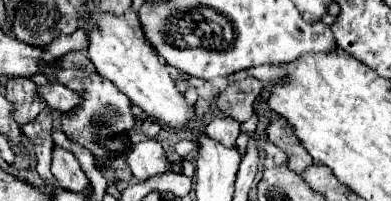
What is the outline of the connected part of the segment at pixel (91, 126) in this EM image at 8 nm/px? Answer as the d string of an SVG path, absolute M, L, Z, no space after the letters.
M69 52L69 54L61 56L59 66L55 68L55 76L57 76L59 84L83 94L83 102L63 116L63 120L61 120L63 132L71 140L81 142L83 146L87 146L95 154L95 158L107 158L105 166L111 166L107 162L109 162L109 158L115 158L115 154L109 154L107 150L101 150L95 144L95 140L97 138L107 138L111 134L125 134L127 136L127 130L131 130L135 126L135 118L131 114L129 98L125 98L123 92L117 92L117 88L113 88L113 84L109 84L109 80L105 80L103 76L97 76L97 70L93 68L93 62L81 52Z

